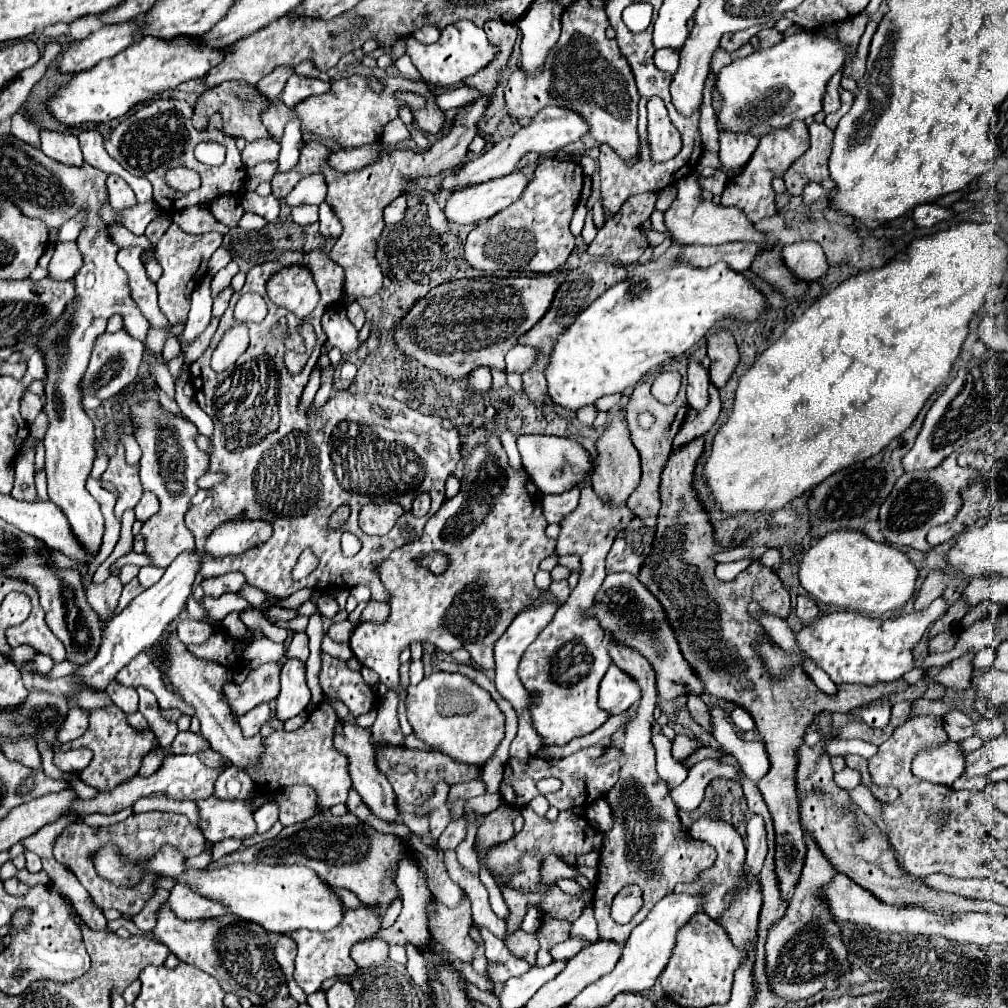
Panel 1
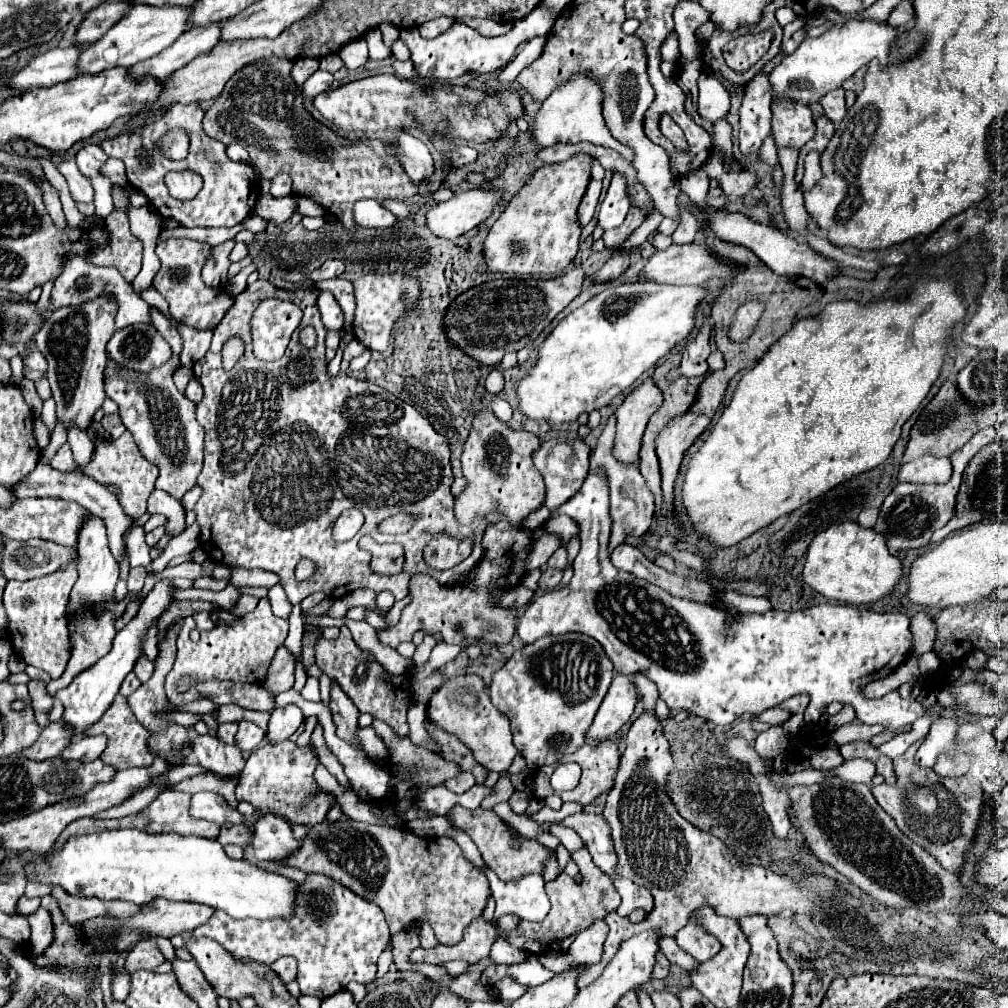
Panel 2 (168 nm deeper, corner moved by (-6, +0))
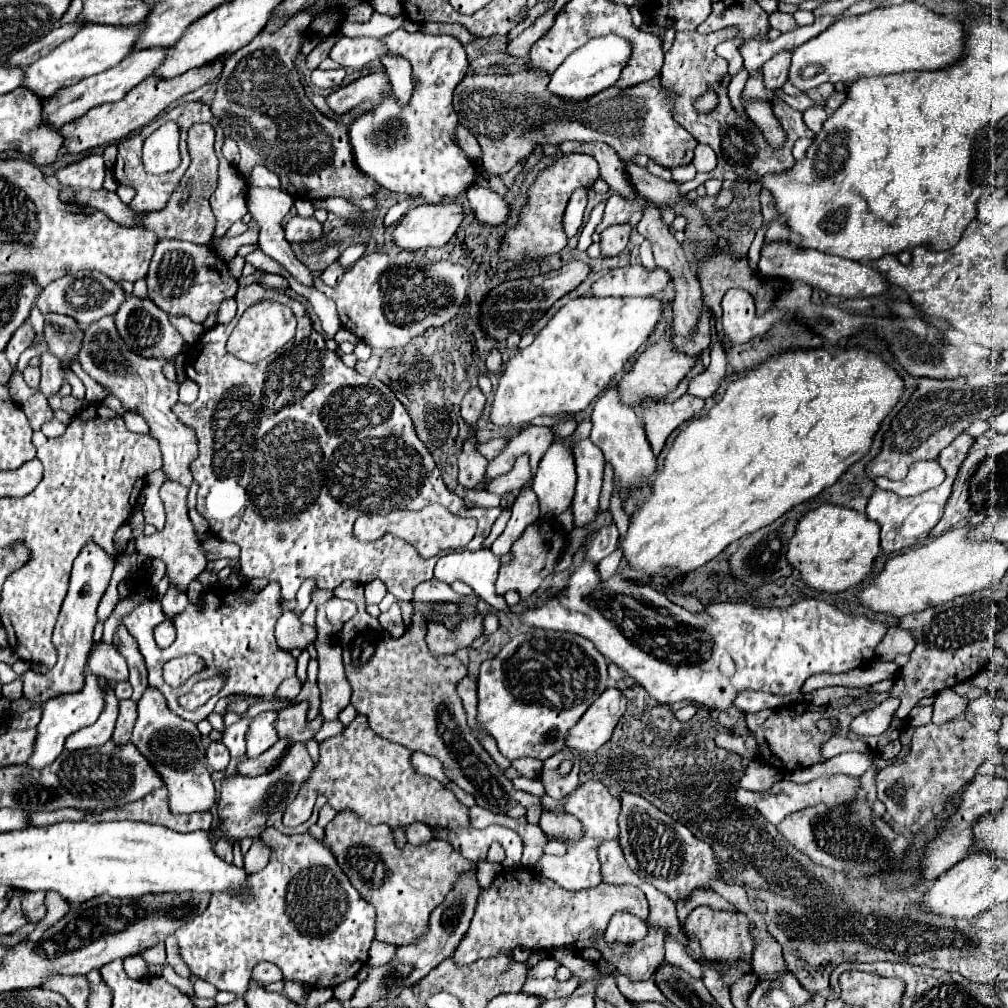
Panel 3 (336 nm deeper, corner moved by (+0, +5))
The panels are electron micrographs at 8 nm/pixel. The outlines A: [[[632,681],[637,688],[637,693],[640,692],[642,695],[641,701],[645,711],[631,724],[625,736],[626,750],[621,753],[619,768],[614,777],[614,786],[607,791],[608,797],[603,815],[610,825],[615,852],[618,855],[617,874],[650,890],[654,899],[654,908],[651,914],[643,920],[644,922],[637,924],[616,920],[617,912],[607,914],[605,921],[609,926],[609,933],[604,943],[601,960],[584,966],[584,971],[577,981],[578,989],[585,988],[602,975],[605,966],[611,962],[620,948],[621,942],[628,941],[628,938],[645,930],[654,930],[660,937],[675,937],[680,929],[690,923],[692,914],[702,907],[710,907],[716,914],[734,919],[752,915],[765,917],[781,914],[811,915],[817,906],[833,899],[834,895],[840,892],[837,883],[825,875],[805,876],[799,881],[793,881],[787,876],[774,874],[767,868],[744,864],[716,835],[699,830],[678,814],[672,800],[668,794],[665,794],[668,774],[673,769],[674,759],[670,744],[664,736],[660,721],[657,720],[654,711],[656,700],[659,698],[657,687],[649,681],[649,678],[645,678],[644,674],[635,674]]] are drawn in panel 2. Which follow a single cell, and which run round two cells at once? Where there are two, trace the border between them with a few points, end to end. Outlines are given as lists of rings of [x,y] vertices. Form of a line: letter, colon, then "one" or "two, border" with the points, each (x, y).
A: one

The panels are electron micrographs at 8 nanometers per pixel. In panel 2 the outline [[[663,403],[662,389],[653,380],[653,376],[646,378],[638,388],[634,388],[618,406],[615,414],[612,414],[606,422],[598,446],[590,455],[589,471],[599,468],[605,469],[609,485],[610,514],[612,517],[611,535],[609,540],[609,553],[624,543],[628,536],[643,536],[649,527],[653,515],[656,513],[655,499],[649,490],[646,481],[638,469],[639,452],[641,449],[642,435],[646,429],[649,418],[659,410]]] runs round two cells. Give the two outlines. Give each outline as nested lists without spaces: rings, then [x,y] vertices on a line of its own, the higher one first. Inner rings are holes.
[[[652,375],[624,398],[615,412],[617,431],[613,455],[616,459],[625,463],[639,462],[644,429],[662,403],[662,389],[657,386]]]
[[[612,414],[605,426],[603,427],[600,438],[598,438],[598,446],[590,455],[590,469],[589,471],[596,471],[599,468],[605,469],[607,481],[609,485],[609,500],[610,500],[610,514],[612,517],[611,535],[609,540],[609,553],[624,543],[628,536],[643,536],[649,527],[653,515],[656,513],[655,499],[652,492],[649,490],[646,481],[640,474],[638,463],[625,463],[615,458],[613,449],[615,445],[615,436],[617,431],[617,417]]]

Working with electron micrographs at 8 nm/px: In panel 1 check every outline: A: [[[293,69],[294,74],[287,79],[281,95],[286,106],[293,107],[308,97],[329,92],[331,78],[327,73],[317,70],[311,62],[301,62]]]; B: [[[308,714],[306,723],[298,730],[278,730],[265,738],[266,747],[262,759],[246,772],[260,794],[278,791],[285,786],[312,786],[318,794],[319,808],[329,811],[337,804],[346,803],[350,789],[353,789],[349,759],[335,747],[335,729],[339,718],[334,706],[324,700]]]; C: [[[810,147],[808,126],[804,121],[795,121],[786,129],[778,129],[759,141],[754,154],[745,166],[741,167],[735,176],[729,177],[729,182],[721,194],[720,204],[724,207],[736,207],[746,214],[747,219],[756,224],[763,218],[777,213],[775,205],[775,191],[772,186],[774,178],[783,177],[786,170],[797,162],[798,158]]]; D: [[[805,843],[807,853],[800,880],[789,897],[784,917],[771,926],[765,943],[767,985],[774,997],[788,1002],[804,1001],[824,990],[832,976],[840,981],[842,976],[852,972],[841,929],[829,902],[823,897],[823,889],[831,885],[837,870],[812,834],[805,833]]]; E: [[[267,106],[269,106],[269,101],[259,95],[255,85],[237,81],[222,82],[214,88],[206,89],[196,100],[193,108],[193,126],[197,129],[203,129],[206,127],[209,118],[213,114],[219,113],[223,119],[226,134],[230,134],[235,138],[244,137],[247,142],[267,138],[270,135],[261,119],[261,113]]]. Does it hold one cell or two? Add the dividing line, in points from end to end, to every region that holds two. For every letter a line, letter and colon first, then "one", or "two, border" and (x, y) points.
A: two, border (294, 73), (302, 76), (318, 77), (329, 82)
B: one
C: one
D: one
E: one

